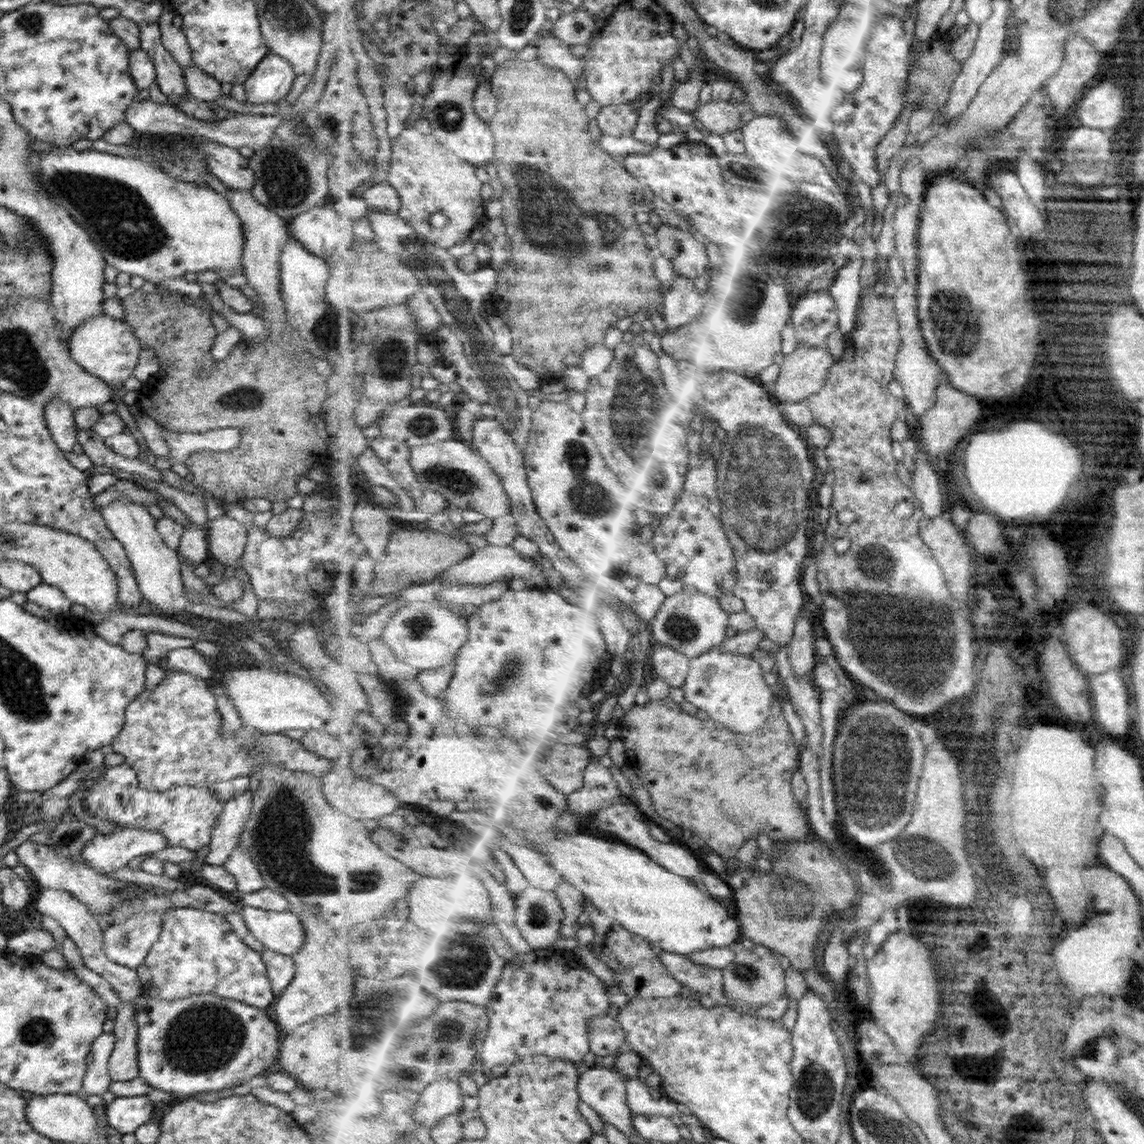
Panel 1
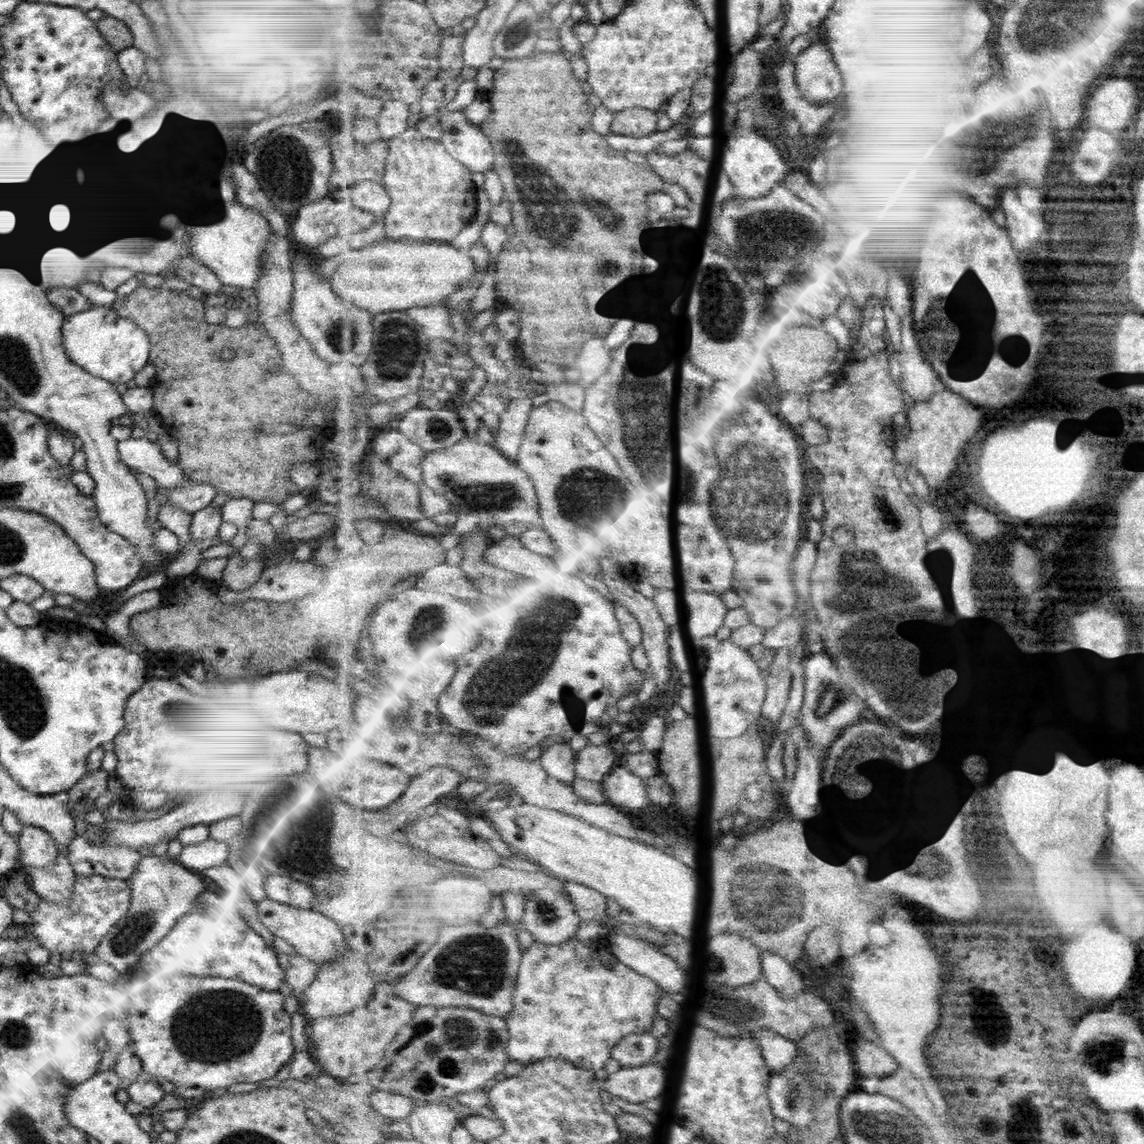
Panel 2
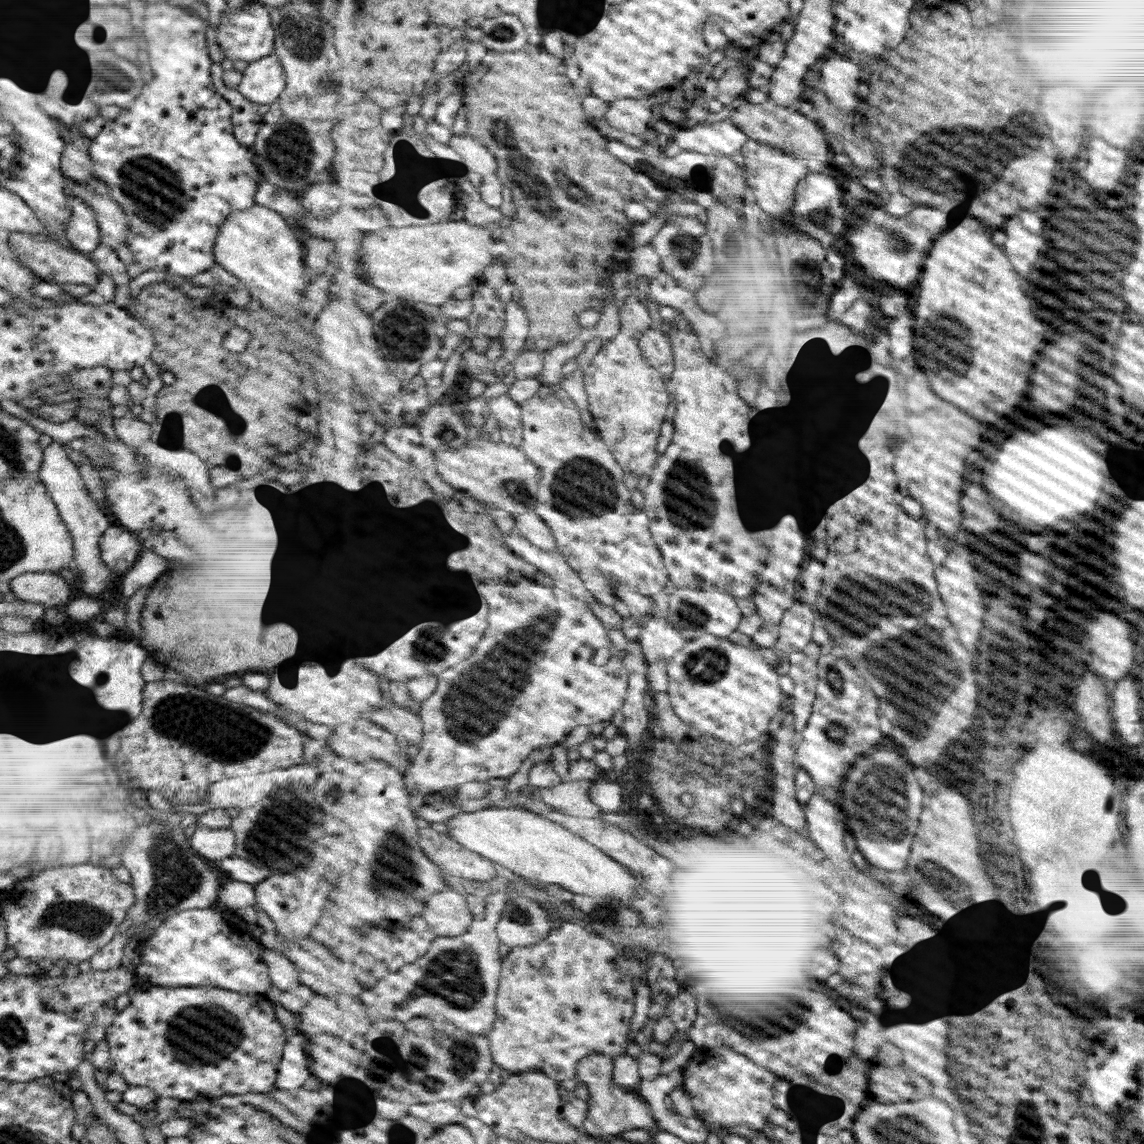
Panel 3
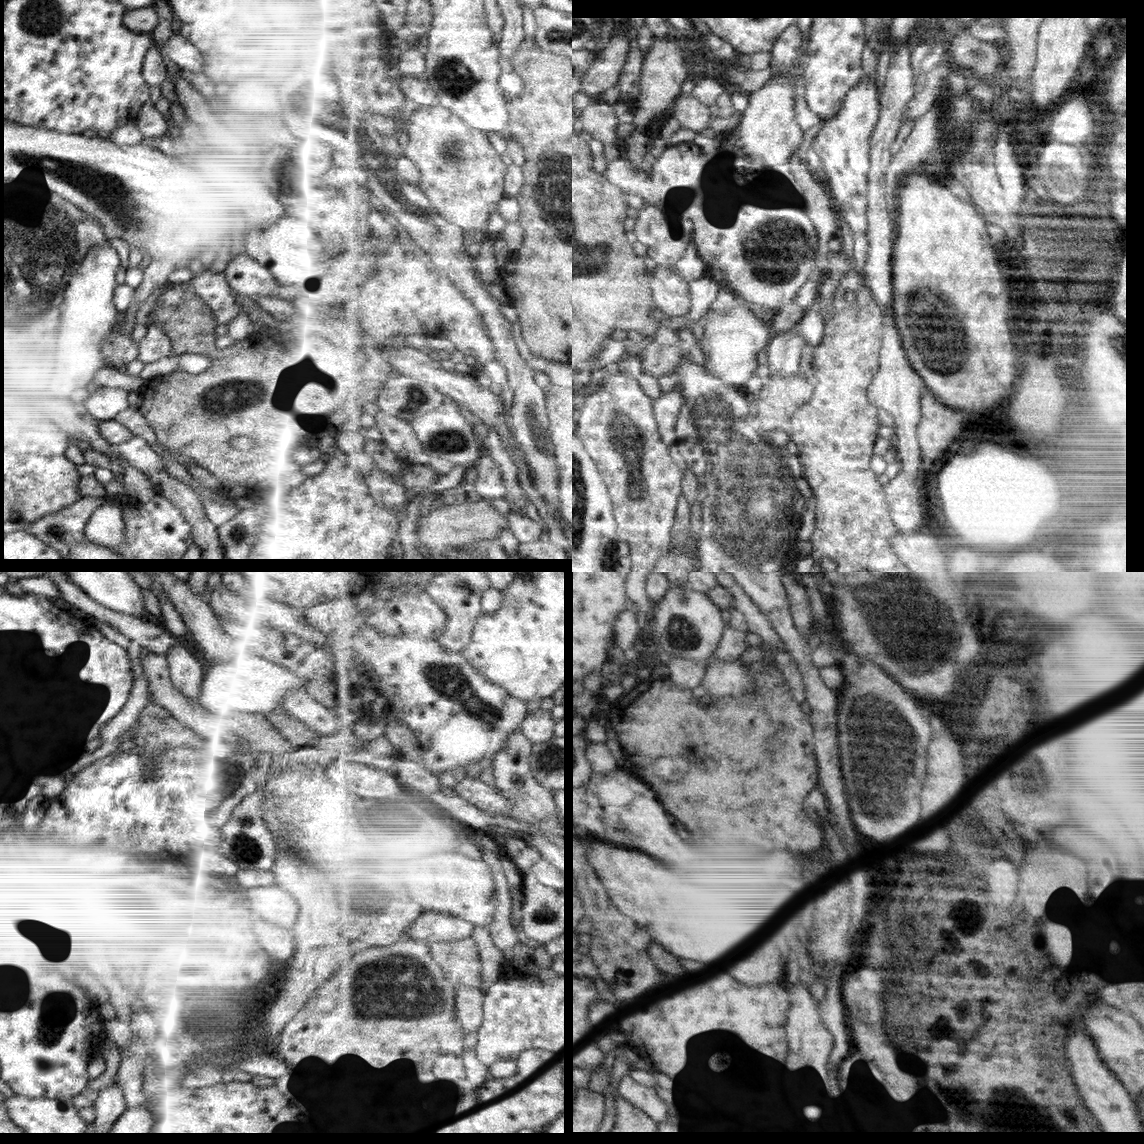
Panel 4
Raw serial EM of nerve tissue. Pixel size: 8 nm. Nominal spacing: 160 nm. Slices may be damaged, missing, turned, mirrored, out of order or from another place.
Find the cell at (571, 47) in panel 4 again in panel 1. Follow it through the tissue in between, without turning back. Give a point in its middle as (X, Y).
(555, 52)

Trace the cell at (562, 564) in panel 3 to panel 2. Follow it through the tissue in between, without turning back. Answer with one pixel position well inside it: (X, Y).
(510, 554)

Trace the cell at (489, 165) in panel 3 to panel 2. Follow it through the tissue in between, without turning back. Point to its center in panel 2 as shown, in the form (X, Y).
(466, 140)

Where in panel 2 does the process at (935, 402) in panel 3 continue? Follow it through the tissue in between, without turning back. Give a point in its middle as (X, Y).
(921, 382)

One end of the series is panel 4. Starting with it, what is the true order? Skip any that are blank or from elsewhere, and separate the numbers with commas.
4, 1, 2, 3

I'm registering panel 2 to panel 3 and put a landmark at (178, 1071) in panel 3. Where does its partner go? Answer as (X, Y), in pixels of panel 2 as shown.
(190, 1064)

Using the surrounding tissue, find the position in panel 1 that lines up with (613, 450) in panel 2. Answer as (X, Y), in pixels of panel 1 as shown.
(606, 450)

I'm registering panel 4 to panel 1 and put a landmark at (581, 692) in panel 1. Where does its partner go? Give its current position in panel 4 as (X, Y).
(586, 684)

